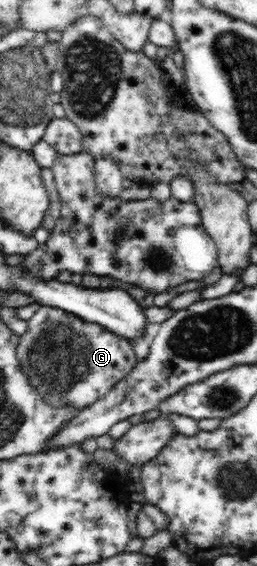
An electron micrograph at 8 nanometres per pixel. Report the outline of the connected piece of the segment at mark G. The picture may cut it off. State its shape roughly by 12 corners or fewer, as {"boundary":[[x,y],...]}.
{"boundary":[[42,305],[16,348],[52,407],[85,409],[138,362],[128,340]]}

